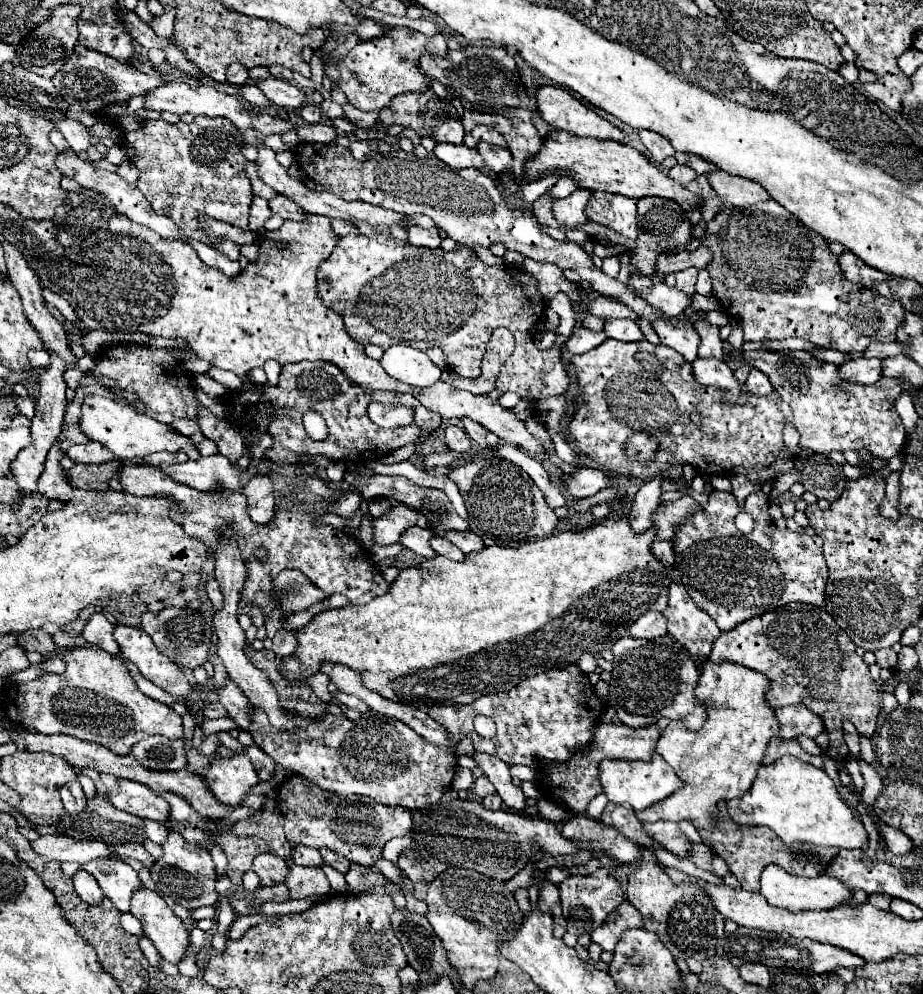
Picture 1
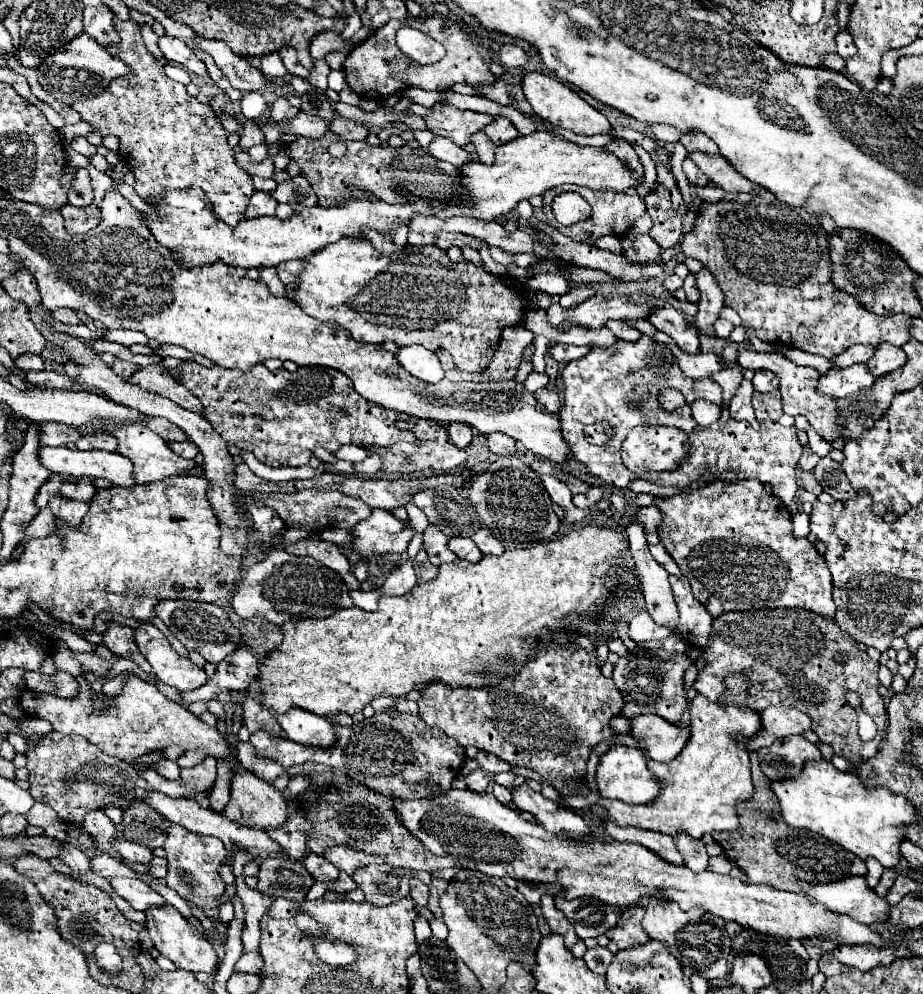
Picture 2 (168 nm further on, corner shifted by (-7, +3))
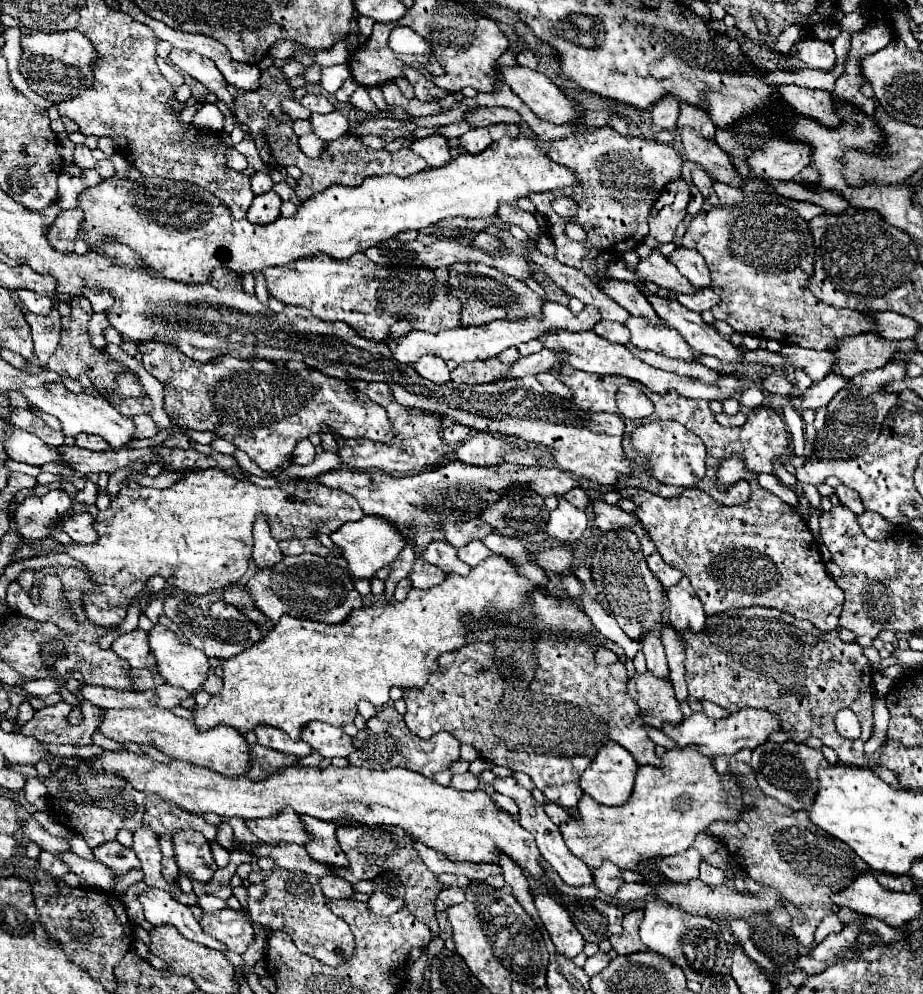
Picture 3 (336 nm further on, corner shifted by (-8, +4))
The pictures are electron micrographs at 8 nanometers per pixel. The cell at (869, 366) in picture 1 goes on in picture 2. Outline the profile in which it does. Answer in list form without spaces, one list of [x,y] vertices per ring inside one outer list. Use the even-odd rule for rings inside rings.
[[[862,363],[852,365],[848,369],[830,369],[818,379],[818,395],[828,395],[834,399],[846,397],[848,393],[856,393],[860,389],[870,389],[874,377]]]

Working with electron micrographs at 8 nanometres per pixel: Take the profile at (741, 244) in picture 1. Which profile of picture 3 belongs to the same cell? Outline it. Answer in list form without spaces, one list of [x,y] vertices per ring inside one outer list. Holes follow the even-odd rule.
[[[749,198],[743,202],[743,206],[713,206],[705,200],[699,214],[693,218],[689,230],[685,232],[681,240],[683,248],[693,248],[699,254],[703,254],[711,278],[713,288],[719,288],[721,302],[711,308],[713,316],[717,320],[723,320],[733,326],[733,330],[751,334],[755,338],[765,340],[777,340],[781,346],[803,346],[813,350],[833,350],[839,340],[847,336],[857,336],[863,332],[875,330],[875,318],[855,312],[849,308],[833,308],[823,302],[819,302],[807,282],[813,274],[813,262],[815,262],[815,248],[811,240],[809,222],[797,214],[797,210],[775,204],[775,202],[759,202],[755,198]]]

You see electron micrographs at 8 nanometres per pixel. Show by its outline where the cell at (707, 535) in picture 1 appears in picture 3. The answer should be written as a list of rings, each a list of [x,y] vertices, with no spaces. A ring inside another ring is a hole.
[[[751,480],[749,484],[751,498],[737,506],[719,504],[709,494],[697,488],[689,488],[675,498],[661,498],[643,488],[625,488],[621,490],[621,496],[631,498],[637,504],[635,514],[653,538],[657,552],[667,564],[679,568],[691,580],[691,586],[703,602],[707,616],[721,614],[729,608],[767,606],[809,620],[819,626],[821,632],[831,632],[839,628],[843,590],[829,576],[811,530],[803,522],[797,508],[785,504],[775,494],[763,490],[757,480]]]

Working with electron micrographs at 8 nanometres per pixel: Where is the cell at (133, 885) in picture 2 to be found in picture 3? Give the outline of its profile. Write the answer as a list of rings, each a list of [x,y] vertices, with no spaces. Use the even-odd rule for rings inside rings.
[[[149,888],[147,892],[137,896],[137,902],[143,906],[145,918],[153,926],[157,926],[157,924],[173,924],[185,938],[189,938],[193,942],[199,942],[199,944],[203,944],[207,948],[225,950],[225,946],[221,942],[217,942],[215,938],[211,938],[209,934],[203,932],[199,922],[193,918],[189,906],[179,904],[167,892],[163,892],[159,888]]]

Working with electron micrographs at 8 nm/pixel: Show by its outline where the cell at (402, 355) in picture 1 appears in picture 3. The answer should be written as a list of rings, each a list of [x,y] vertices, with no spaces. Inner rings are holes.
[[[423,356],[413,364],[415,372],[419,372],[423,378],[435,382],[435,384],[445,384],[449,382],[449,368],[443,358],[439,356]]]

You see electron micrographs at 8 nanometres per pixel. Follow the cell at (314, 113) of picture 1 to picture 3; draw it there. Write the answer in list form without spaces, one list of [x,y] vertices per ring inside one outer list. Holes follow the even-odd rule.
[[[307,94],[307,96],[303,96],[301,104],[311,112],[321,112],[321,114],[329,114],[335,110],[333,102],[321,94]]]

